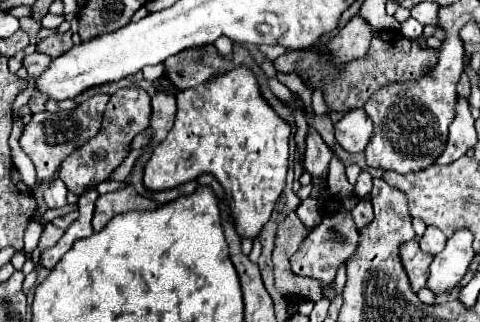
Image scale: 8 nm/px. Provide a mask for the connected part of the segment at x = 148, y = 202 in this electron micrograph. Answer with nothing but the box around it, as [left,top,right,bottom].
[93,186,159,232]

